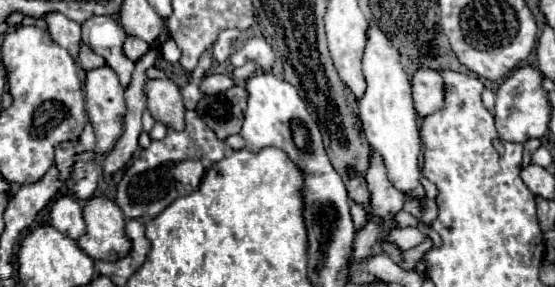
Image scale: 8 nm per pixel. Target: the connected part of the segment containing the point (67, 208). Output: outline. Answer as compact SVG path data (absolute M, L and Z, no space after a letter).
M60 196L50 204L50 222L60 232L66 232L70 238L78 238L84 234L84 220L82 220L82 206L72 196Z

